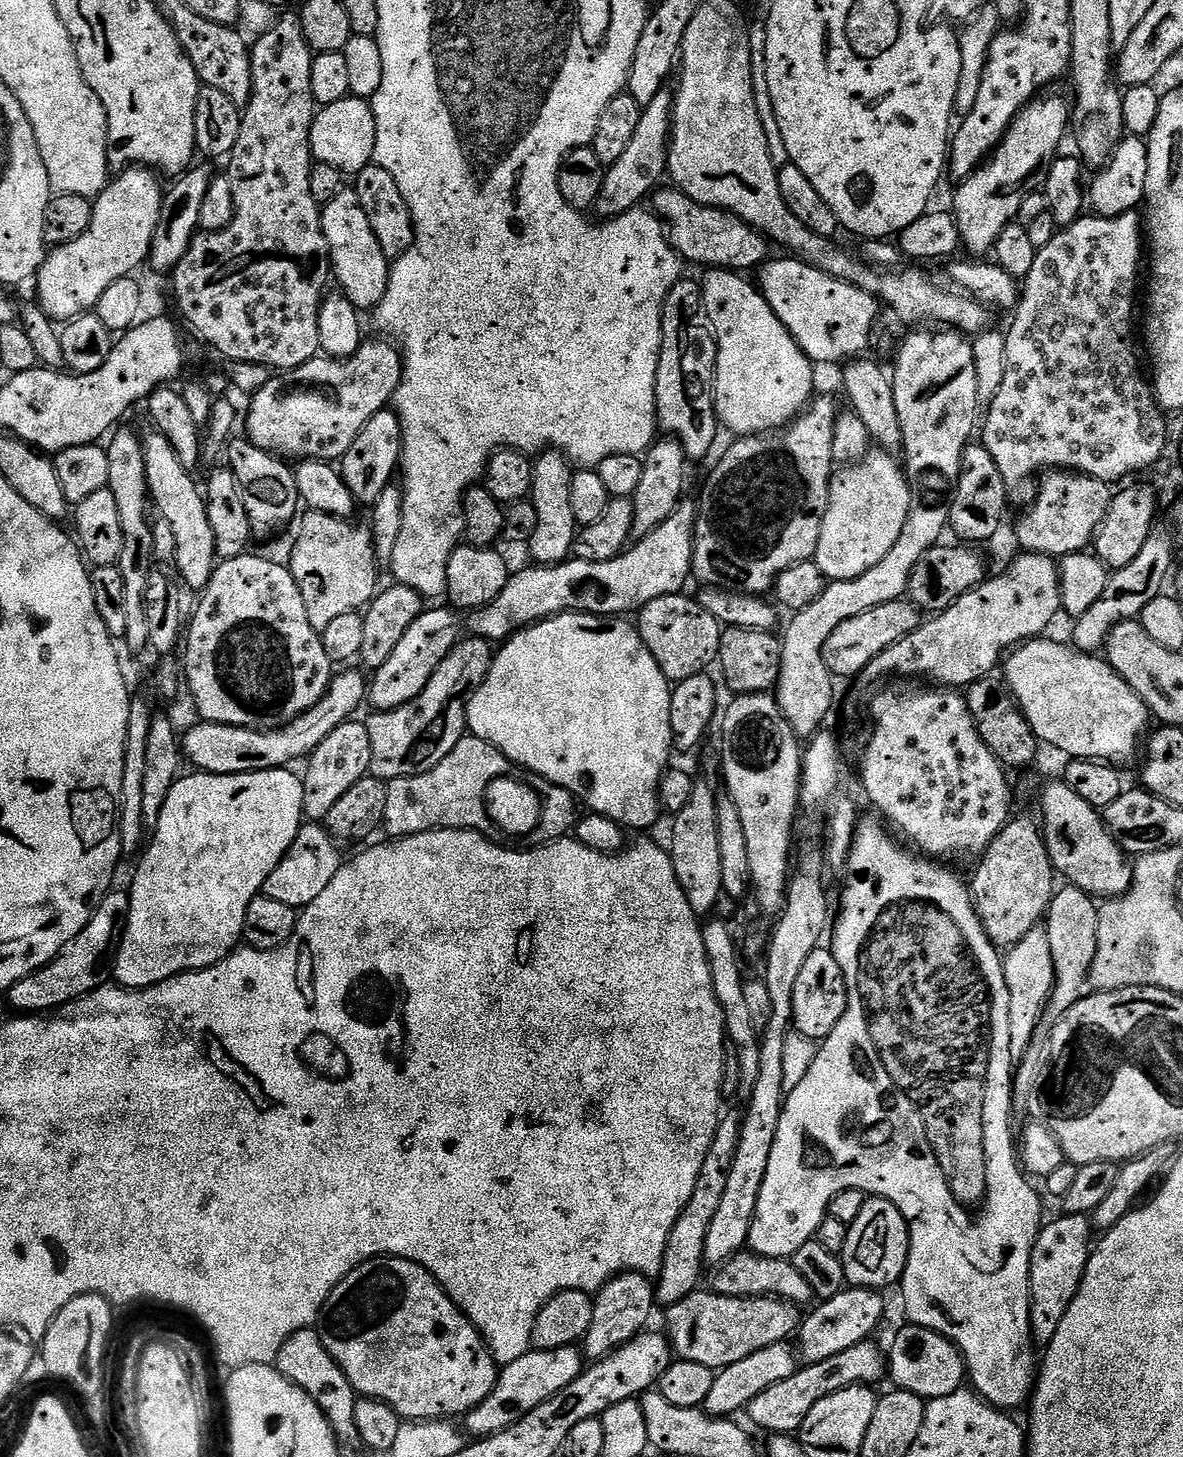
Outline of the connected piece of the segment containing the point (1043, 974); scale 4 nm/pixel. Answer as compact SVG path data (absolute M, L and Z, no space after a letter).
M1040 926L1030 930L1030 934L1026 934L1013 948L1007 949L1002 963L1009 990L1010 1054L1013 1061L1019 1062L1028 1051L1028 1044L1044 1016L1044 1008L1052 993L1052 983L1056 980L1047 931Z

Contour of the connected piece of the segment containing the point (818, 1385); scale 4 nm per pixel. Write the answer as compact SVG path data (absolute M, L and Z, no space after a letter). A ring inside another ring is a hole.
M865 1342L858 1346L850 1346L850 1350L842 1350L842 1354L834 1354L834 1358L826 1358L826 1362L797 1367L796 1373L786 1382L778 1382L770 1386L770 1390L762 1390L758 1398L754 1398L747 1406L746 1416L749 1416L760 1428L765 1428L768 1434L796 1434L806 1422L806 1414L822 1402L830 1394L855 1384L876 1386L880 1379L885 1379L888 1372L888 1362L885 1353L873 1342Z

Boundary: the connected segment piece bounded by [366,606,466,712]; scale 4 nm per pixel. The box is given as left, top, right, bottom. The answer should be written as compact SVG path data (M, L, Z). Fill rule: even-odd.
M451 607L432 608L420 613L410 622L410 630L402 634L398 646L382 666L371 673L370 683L366 688L366 700L378 712L392 712L395 708L406 706L406 702L414 702L422 690L426 690L426 682L442 666L446 654L454 650L454 646L465 639L464 620L459 611Z

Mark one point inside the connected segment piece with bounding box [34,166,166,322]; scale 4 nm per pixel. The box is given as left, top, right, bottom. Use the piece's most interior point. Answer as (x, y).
(125, 216)

